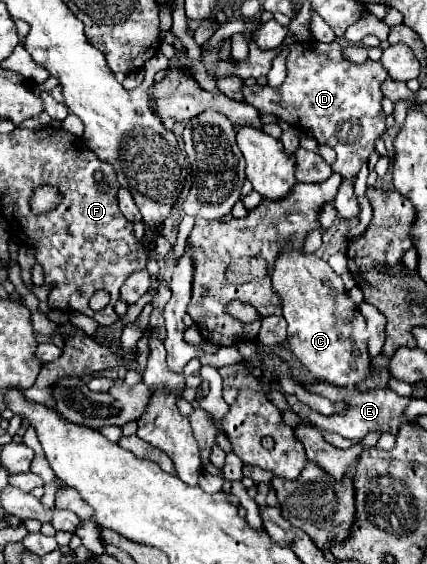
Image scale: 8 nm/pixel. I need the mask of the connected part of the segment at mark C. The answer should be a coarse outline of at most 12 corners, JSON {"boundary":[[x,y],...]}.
{"boundary":[[304,247],[276,257],[288,345],[314,377],[362,383],[366,321]]}

